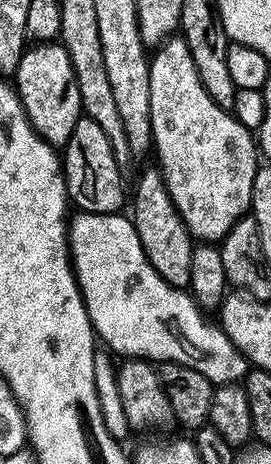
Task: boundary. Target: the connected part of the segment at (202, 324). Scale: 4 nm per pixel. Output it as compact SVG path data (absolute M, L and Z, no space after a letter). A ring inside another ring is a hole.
M77 210L68 225L68 249L72 270L76 273L76 284L80 286L80 296L84 299L92 322L92 330L109 352L118 353L120 357L143 357L160 363L181 363L198 369L198 373L205 375L214 385L235 383L248 374L248 360L230 341L219 322L212 320L211 323L200 304L185 288L170 285L156 272L154 265L150 265L142 249L142 241L138 241L138 233L127 214L103 215Z

